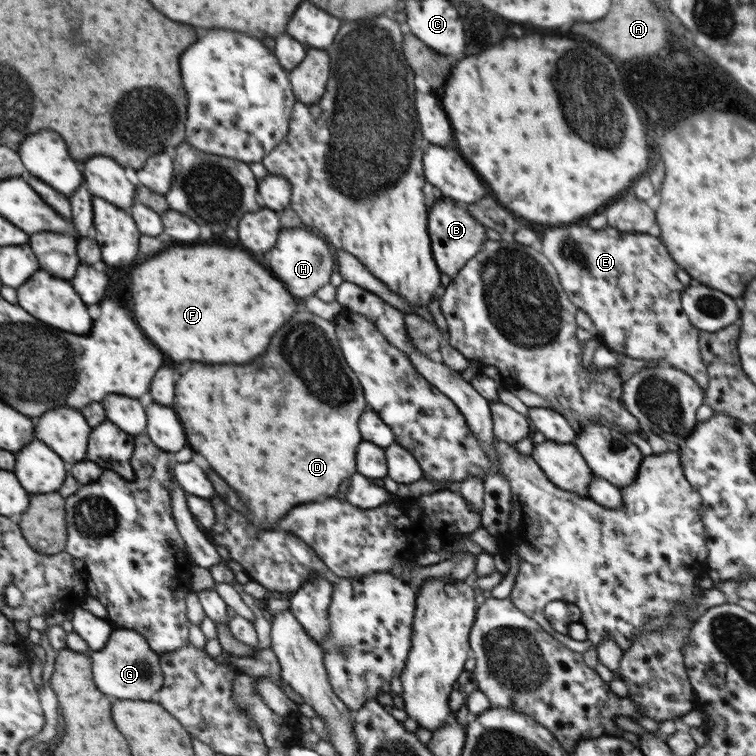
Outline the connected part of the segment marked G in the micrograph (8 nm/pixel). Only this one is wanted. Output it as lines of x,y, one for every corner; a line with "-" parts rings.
126,627
114,629
102,650
90,653
93,660
93,680
98,690
112,700
150,701
152,694
165,686
161,656
149,645
149,641
139,631

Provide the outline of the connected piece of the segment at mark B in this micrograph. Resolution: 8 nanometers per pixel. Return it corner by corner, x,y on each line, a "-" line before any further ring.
448,198
436,201
429,208
428,234
430,234
432,257
440,273
453,278
482,249
482,243
488,239
486,226
480,224
465,205

